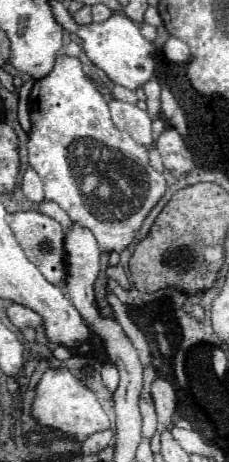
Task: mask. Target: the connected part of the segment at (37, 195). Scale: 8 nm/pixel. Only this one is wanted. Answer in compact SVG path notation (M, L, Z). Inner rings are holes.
M28 167L28 169L24 171L24 179L22 179L22 193L24 193L30 201L34 201L34 203L40 203L40 201L44 199L42 181L40 181L38 173L36 173L32 167Z

